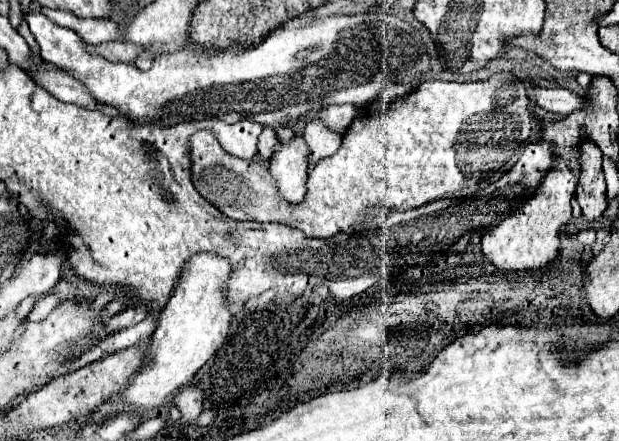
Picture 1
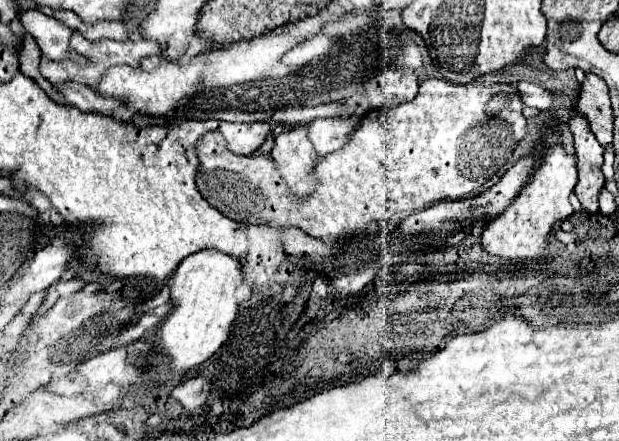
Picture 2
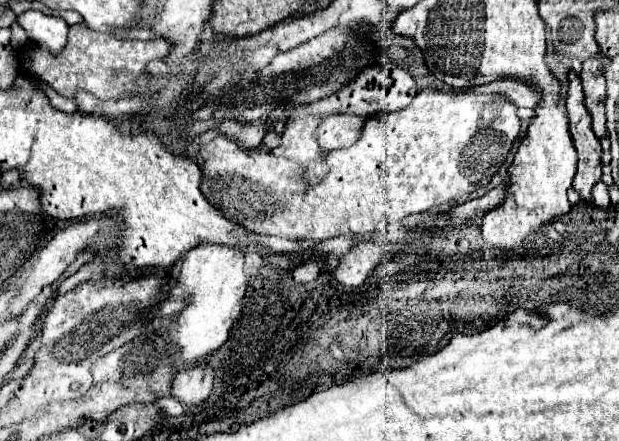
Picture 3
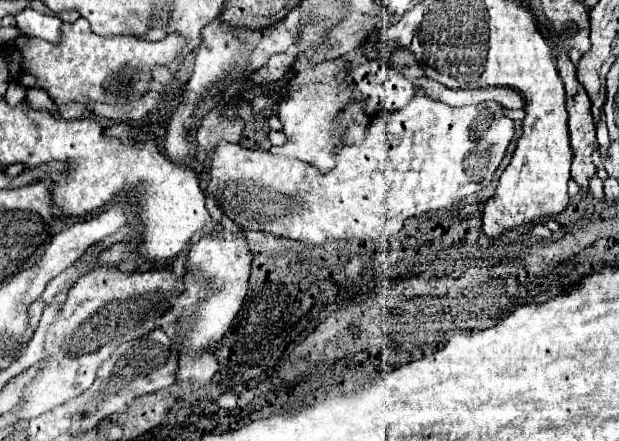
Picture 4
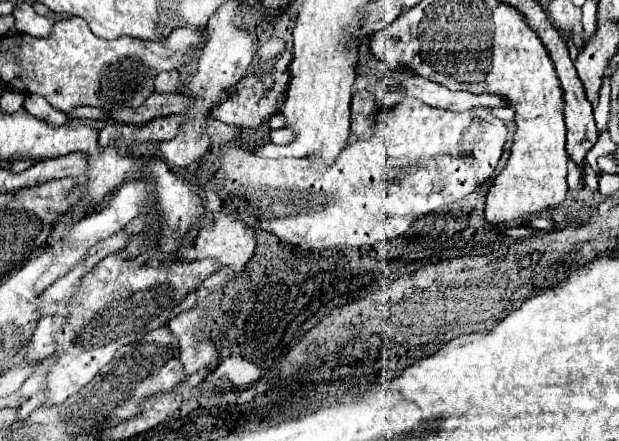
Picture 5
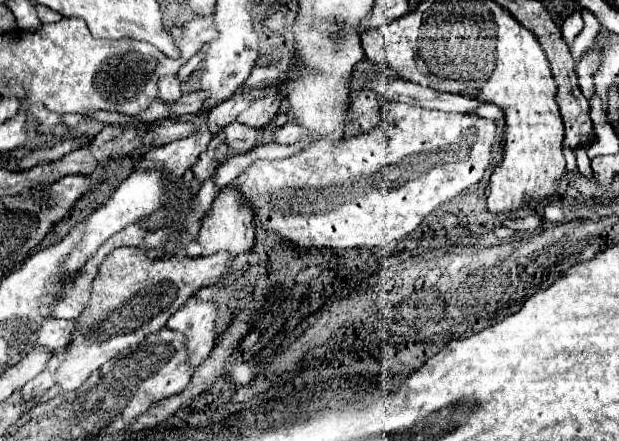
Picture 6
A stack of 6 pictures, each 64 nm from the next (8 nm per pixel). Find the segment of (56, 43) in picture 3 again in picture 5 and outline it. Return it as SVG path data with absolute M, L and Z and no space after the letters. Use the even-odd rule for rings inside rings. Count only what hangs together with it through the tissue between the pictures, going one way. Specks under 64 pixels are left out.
M22 2L22 4L16 6L14 18L16 18L16 30L18 32L24 32L24 34L30 34L30 36L36 36L36 38L50 36L50 30L54 26L52 18L36 14L32 4L28 4L28 2Z

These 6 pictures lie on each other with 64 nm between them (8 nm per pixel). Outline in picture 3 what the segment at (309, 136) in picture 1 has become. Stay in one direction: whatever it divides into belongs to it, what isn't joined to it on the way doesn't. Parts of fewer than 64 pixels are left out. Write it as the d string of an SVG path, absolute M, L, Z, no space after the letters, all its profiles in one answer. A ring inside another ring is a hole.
M350 114L328 116L318 124L316 140L324 152L346 148L358 140L362 126L364 118L360 116L350 116Z

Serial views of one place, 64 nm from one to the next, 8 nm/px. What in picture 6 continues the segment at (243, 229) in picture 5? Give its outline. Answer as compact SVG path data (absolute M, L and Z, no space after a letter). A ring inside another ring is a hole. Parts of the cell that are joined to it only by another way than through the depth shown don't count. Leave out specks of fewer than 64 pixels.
M224 188L216 196L212 210L202 220L198 244L202 246L202 256L210 256L216 252L228 252L232 258L250 252L250 248L254 246L254 224L252 224L250 208L246 202L242 202L242 196L234 188Z

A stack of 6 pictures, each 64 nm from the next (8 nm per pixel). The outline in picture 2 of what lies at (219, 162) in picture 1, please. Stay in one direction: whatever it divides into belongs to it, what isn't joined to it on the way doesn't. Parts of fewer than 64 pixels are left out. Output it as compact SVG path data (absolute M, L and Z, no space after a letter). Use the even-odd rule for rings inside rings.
M206 132L196 144L196 152L200 158L196 174L196 186L200 194L224 216L236 222L258 224L258 162L262 162L262 156L232 154L226 148L220 132Z

